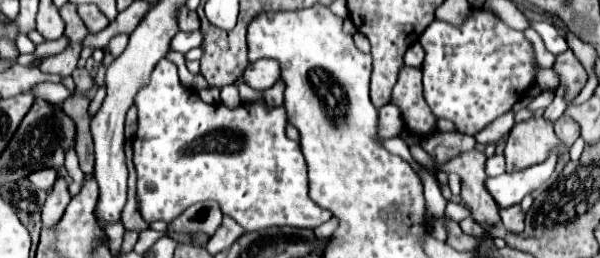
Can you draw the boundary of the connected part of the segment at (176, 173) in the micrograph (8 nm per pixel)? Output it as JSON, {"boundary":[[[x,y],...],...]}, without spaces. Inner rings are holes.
{"boundary":[[[161,59],[157,63],[157,67],[153,69],[151,73],[151,81],[147,87],[143,87],[135,99],[135,107],[137,107],[137,133],[135,133],[135,141],[133,141],[133,163],[135,163],[135,169],[137,169],[137,203],[139,203],[139,209],[141,209],[141,215],[147,223],[151,221],[173,221],[175,217],[179,217],[189,205],[193,205],[198,202],[214,200],[221,205],[221,211],[225,215],[231,215],[245,231],[258,231],[265,227],[271,227],[271,225],[289,225],[289,227],[309,227],[309,229],[315,229],[319,227],[321,223],[329,221],[333,217],[331,211],[325,211],[323,207],[319,207],[317,203],[313,203],[313,199],[309,197],[307,193],[307,165],[305,165],[305,159],[303,159],[303,153],[301,153],[301,147],[297,141],[291,141],[287,139],[285,135],[285,125],[287,125],[287,115],[285,115],[285,109],[283,107],[277,107],[277,109],[267,109],[265,107],[265,101],[263,97],[255,103],[247,103],[245,105],[239,105],[235,109],[227,109],[223,107],[223,103],[203,103],[201,97],[197,95],[195,89],[189,89],[189,87],[183,87],[179,77],[177,77],[177,65],[167,61],[167,59]]]}

